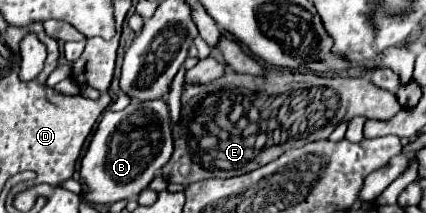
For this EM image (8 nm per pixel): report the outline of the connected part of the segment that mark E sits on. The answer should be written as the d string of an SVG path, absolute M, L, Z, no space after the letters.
M227 71L221 79L207 85L185 85L181 97L181 121L173 125L175 151L169 163L161 169L169 183L195 183L209 177L235 177L249 173L293 147L303 147L311 141L327 139L333 129L345 121L351 103L349 77L321 77L315 73L267 73L263 77L239 75Z

